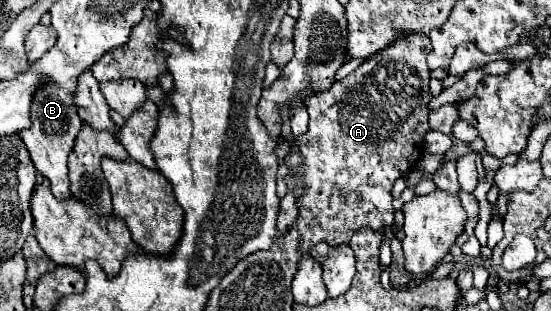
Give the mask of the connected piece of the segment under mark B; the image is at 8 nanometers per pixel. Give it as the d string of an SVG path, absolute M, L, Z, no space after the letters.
M46 84L46 88L40 88L36 96L32 96L32 124L30 128L22 130L20 136L24 144L30 150L30 158L44 178L50 180L52 192L56 198L68 198L70 196L70 182L68 182L68 168L66 158L74 146L76 134L82 128L82 120L78 116L78 108L74 104L74 94L56 84Z

